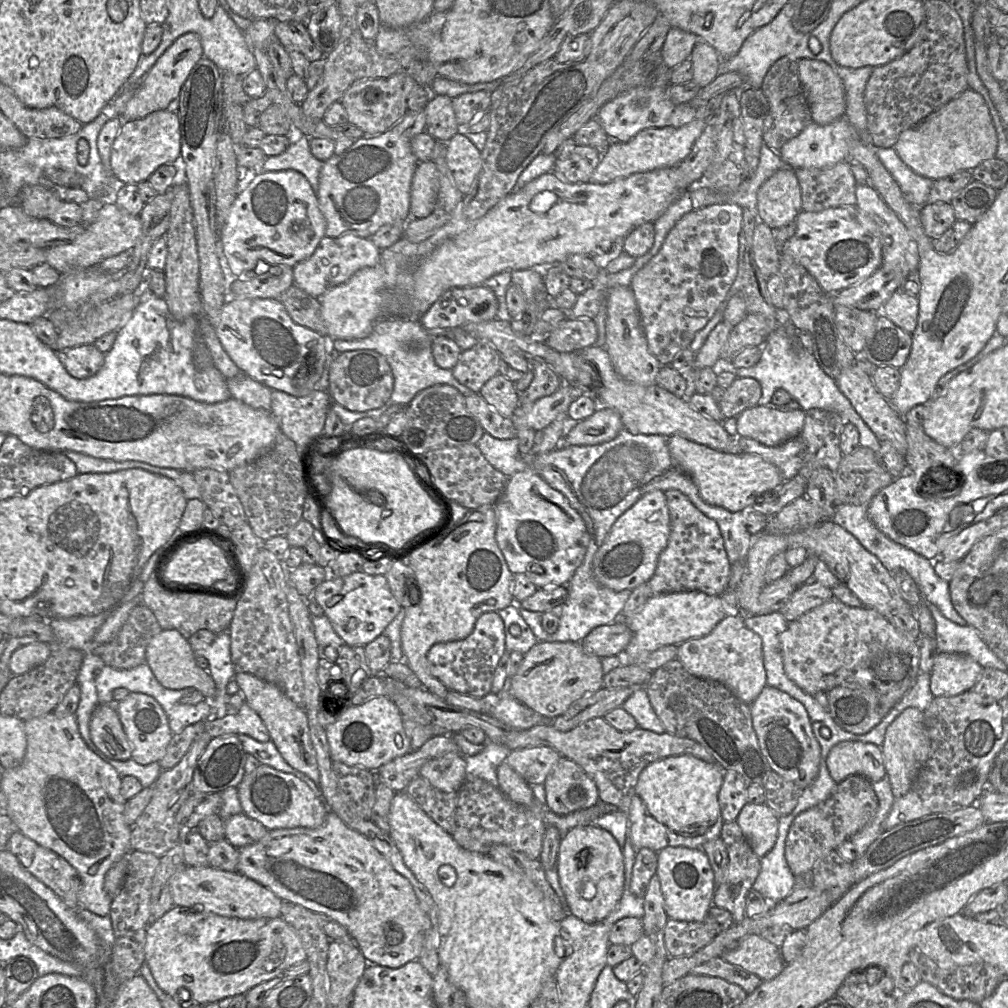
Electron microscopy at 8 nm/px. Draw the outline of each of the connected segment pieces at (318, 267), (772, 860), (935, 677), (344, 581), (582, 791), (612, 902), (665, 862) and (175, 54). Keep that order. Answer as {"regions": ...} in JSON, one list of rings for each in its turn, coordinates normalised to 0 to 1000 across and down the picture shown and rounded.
{"regions":[[[[341,233],[335,236],[321,234],[312,251],[291,265],[291,282],[306,293],[316,296],[329,286],[344,280],[354,269],[377,262],[377,256],[378,248],[372,244],[367,236],[359,236],[351,233]]],[[[779,827],[779,833],[776,836],[773,828],[767,841],[754,852],[754,865],[746,879],[746,882],[750,883],[765,897],[770,897],[778,893],[786,883],[789,881],[790,870],[786,867],[781,854],[779,852],[779,835],[781,831]]],[[[932,647],[923,668],[927,691],[945,690],[964,684],[975,662],[963,651]]],[[[360,566],[341,572],[326,571],[305,595],[312,595],[321,605],[333,629],[346,641],[363,641],[379,630],[399,601],[390,591],[382,570],[365,570]]],[[[557,751],[540,778],[542,800],[553,809],[588,801],[594,795],[590,776],[567,754]]],[[[589,817],[566,822],[557,832],[552,861],[566,908],[589,917],[611,901],[619,883],[619,854],[606,826]]],[[[661,840],[652,846],[651,867],[665,912],[696,915],[702,909],[709,884],[708,865],[701,848],[695,842]]],[[[186,33],[176,38],[141,77],[119,117],[132,120],[157,109],[170,108],[189,69],[200,57],[201,49],[196,34]]]]}

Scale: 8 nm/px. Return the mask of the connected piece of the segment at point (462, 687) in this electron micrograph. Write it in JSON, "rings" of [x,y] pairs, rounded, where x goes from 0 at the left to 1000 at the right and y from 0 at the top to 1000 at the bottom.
{"rings":[[[493,607],[479,608],[472,616],[468,628],[459,635],[431,639],[424,648],[427,669],[438,677],[445,686],[479,692],[487,687],[489,670],[501,644],[500,617]]]}

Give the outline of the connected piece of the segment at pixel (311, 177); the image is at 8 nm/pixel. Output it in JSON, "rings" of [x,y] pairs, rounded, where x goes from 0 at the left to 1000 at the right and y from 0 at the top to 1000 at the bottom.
{"rings":[[[295,134],[281,152],[275,155],[264,156],[258,168],[252,170],[250,175],[255,173],[255,171],[293,169],[305,178],[313,191],[320,161],[311,155],[307,143],[307,136]]]}

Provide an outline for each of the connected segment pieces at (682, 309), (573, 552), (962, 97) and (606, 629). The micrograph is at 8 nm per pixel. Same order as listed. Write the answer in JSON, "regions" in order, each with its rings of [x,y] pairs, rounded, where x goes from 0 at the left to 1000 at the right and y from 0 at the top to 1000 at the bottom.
{"regions":[[[[717,200],[691,206],[679,213],[663,231],[656,247],[627,276],[627,287],[645,349],[657,362],[667,360],[673,350],[684,345],[690,330],[700,323],[729,278],[736,226],[737,206]]],[[[530,465],[511,469],[490,502],[492,537],[509,569],[519,568],[534,583],[562,581],[577,559],[584,529],[576,511]]],[[[958,88],[909,124],[894,131],[886,147],[908,172],[931,179],[951,170],[964,170],[976,159],[987,156],[989,134],[975,95]]],[[[618,614],[589,623],[575,637],[579,646],[595,653],[612,650],[618,646],[627,633],[627,626]]]]}

